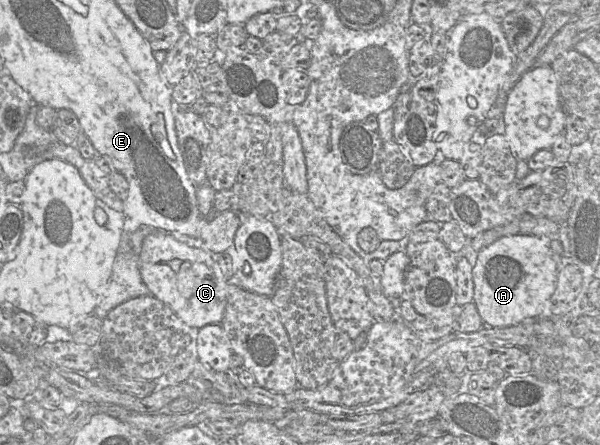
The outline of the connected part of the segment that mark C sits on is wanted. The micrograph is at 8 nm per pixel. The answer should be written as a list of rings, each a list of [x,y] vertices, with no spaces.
[[[152,231],[142,242],[138,267],[150,295],[168,305],[185,324],[200,329],[222,322],[228,300],[228,281],[215,258],[205,250],[177,240],[171,234]]]

